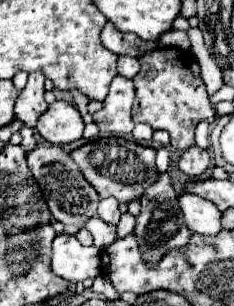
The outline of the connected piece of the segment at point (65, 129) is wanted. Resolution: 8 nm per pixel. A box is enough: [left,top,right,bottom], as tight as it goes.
[36,100,84,144]

